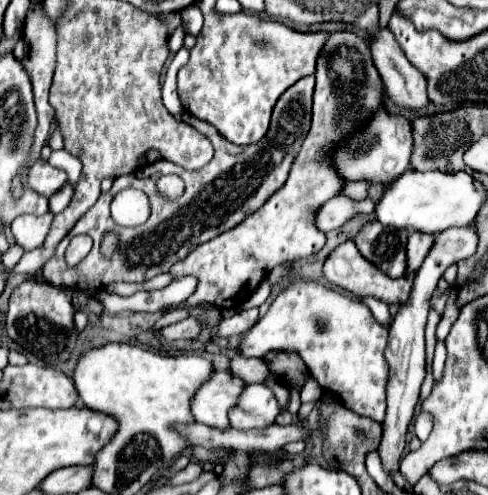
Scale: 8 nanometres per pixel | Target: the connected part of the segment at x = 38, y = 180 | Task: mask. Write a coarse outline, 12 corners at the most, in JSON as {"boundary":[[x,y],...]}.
{"boundary":[[44,160],[30,168],[28,184],[42,196],[66,184],[60,168]]}

